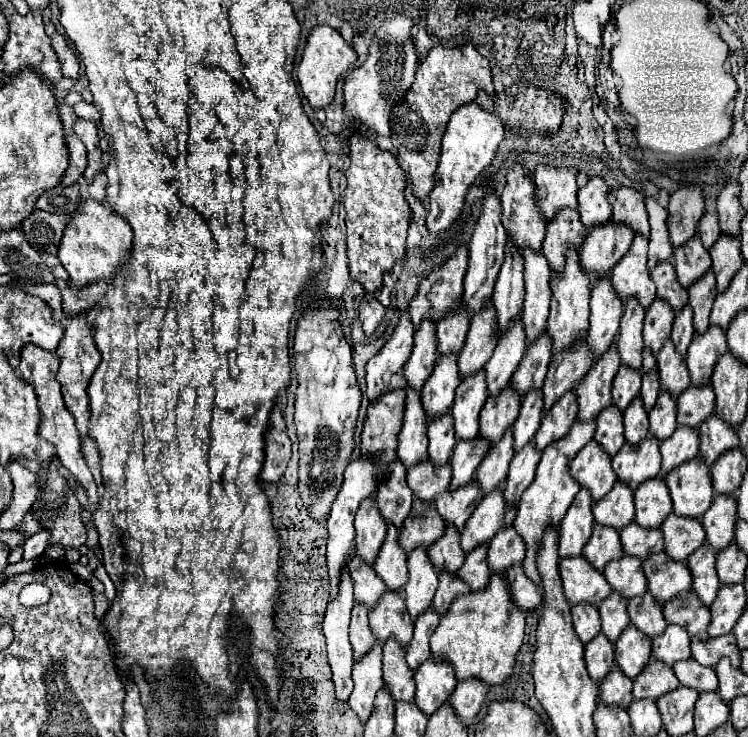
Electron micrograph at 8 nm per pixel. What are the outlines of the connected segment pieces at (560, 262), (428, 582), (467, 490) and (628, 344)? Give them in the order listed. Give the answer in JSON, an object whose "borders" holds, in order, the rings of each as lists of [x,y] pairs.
{"borders":[[[[561,211],[553,223],[547,223],[547,237],[541,253],[547,257],[551,273],[561,275],[569,249],[579,249],[587,237],[587,229],[581,227],[577,211]]],[[[417,549],[409,553],[407,567],[409,567],[409,583],[405,585],[403,591],[405,605],[411,621],[417,621],[417,617],[431,607],[439,581],[437,581],[437,573],[433,571],[433,565],[429,563],[425,549]]],[[[469,483],[465,487],[459,487],[455,493],[445,493],[441,499],[437,499],[435,509],[445,521],[445,525],[455,525],[457,531],[461,533],[465,529],[465,523],[473,515],[477,503],[481,503],[483,495],[477,491],[477,483]]],[[[635,299],[625,303],[625,311],[621,317],[621,327],[617,335],[617,349],[621,357],[621,365],[639,371],[641,367],[641,353],[643,353],[643,317],[645,311]]]]}

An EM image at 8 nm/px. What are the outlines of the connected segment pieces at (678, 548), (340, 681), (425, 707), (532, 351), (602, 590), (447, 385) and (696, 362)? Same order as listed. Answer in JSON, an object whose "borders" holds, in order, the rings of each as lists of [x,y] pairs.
{"borders":[[[[671,513],[663,521],[661,531],[665,537],[665,555],[677,563],[685,563],[705,543],[705,531],[699,519],[677,519]]],[[[345,571],[343,579],[341,579],[341,593],[337,595],[337,599],[333,599],[327,605],[325,611],[325,619],[323,619],[323,633],[327,639],[327,657],[329,657],[329,665],[333,671],[333,683],[335,683],[335,695],[337,701],[347,703],[349,695],[353,691],[353,681],[351,681],[351,667],[353,667],[353,649],[349,643],[349,617],[351,617],[351,607],[353,607],[353,581],[349,579],[349,571]]],[[[429,657],[415,673],[415,705],[431,717],[455,691],[455,675],[447,663]]],[[[541,335],[541,343],[527,347],[527,353],[523,355],[523,359],[511,379],[513,391],[517,391],[519,397],[527,395],[529,391],[539,391],[541,383],[545,379],[549,361],[551,361],[549,339],[545,339],[545,335]]],[[[561,559],[559,573],[563,581],[563,593],[569,603],[589,603],[599,605],[601,599],[607,599],[611,593],[609,583],[605,581],[603,573],[589,567],[589,563],[579,559]]],[[[445,355],[445,359],[439,359],[439,363],[435,365],[433,375],[427,379],[421,391],[421,403],[427,419],[439,419],[449,413],[459,383],[457,357]]],[[[709,327],[705,335],[697,335],[687,351],[687,369],[691,375],[691,385],[703,387],[709,385],[713,367],[717,359],[727,351],[727,341],[725,341],[725,331],[719,327]]]]}

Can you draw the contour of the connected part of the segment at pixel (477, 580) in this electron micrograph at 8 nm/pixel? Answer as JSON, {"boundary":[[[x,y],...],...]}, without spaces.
{"boundary":[[[477,547],[477,551],[473,551],[473,555],[465,557],[465,563],[461,567],[461,571],[457,571],[457,575],[469,585],[469,589],[481,591],[485,589],[485,585],[489,585],[489,567],[485,563],[485,551],[487,547]]]}

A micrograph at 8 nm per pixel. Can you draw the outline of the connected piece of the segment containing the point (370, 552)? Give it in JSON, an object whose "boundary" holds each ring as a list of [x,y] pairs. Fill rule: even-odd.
{"boundary":[[[365,499],[355,515],[355,547],[357,555],[367,563],[373,565],[379,549],[385,541],[387,525],[381,519],[381,513],[377,511],[377,505],[373,499]]]}

